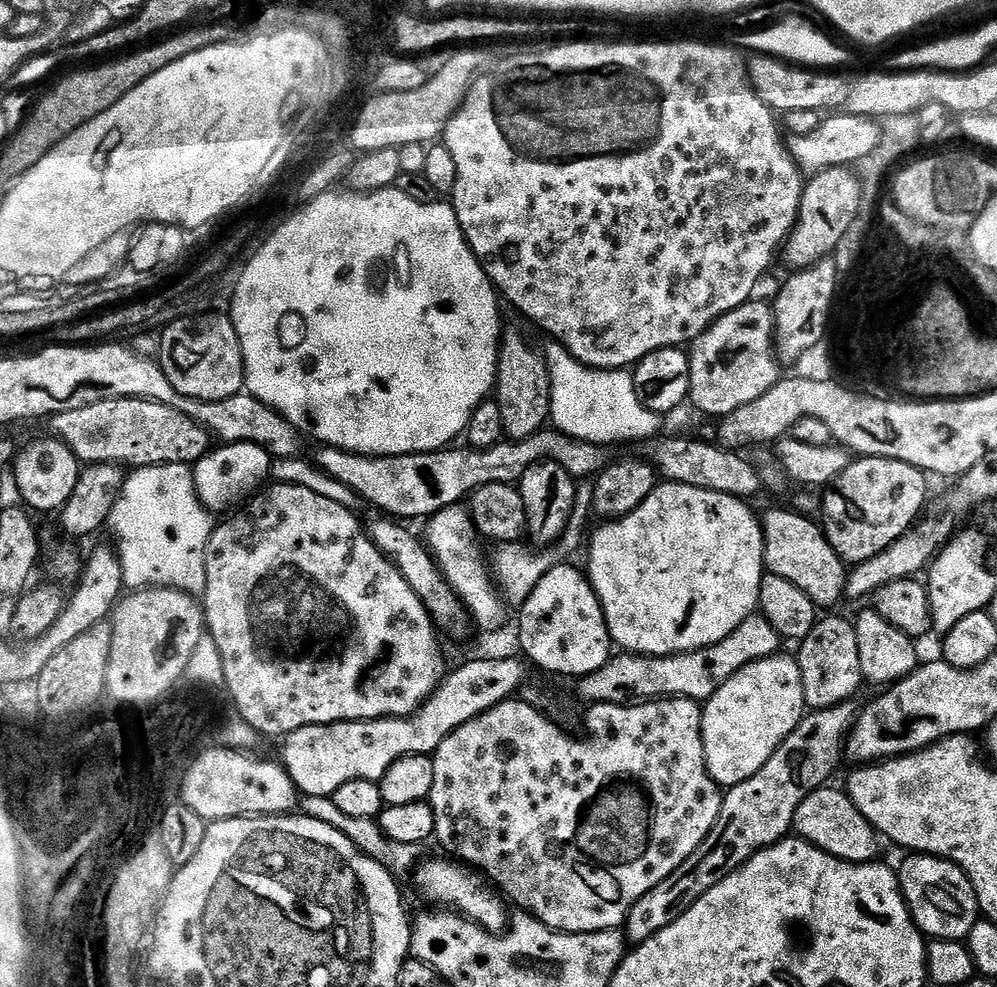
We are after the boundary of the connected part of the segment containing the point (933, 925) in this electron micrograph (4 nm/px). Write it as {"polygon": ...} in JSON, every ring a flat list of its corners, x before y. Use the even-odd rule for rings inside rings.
{"polygon":[[908,854,905,857,904,865,898,868,900,889,904,891,904,900,916,927,928,938,963,941,981,915,976,891,966,873,941,856]]}

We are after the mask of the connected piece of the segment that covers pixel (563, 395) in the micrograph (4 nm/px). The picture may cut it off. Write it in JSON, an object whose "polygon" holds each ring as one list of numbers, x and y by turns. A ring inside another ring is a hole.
{"polygon":[[559,342,545,347,551,378,551,423,567,436,601,446,616,442,643,442,661,433,661,415,646,409,638,398,633,375,625,369,597,369,581,363]]}

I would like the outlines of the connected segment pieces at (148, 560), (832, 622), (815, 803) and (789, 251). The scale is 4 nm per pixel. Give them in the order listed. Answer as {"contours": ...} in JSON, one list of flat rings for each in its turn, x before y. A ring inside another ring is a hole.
{"contours":[[[156,464,152,468,135,469,125,479,110,526,120,538,118,551,124,583,129,589,176,588,190,596,203,597,204,555,212,537,214,516,197,496,189,465]],[[836,614,825,615,828,616,825,620,824,617,817,619,814,630,810,630,810,634,806,634,806,638,798,644,804,702,812,710,826,710,849,703,852,695,864,684,855,623,832,615]],[[825,786,814,790,798,806,794,814,792,827,795,835,814,845,831,856,837,856,840,860,849,860,851,864,866,864,877,859,876,840,878,833,872,823,864,817,862,810,854,806,854,802,848,797,843,787,832,788]],[[839,166,827,168,823,172,811,177,804,186,800,213,796,219,796,224,792,227,792,233,789,234,782,248,782,260,784,256,785,262,790,266,789,269,811,268,819,260,831,257,838,246,839,240,846,230,849,229,850,222,853,222,855,215,858,214,861,201,861,184,851,167]]]}

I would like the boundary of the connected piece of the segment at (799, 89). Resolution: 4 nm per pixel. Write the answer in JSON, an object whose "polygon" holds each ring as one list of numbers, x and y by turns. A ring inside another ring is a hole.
{"polygon":[[756,54,751,57,753,60,750,59,747,61,746,69,747,69,747,77,749,80,752,81,752,89,755,90,756,93,762,98,762,102,768,105,769,108,772,109,773,113,776,114,783,114,785,112,789,112,790,110,825,110,824,108,832,108,828,110,836,110,836,108,845,103,848,99,848,89,850,87,849,81,844,81,840,76,832,76,836,74,829,74,827,71,824,70,809,70,807,67,804,66,793,66,791,63,785,62,783,59,770,56,767,54]]}

